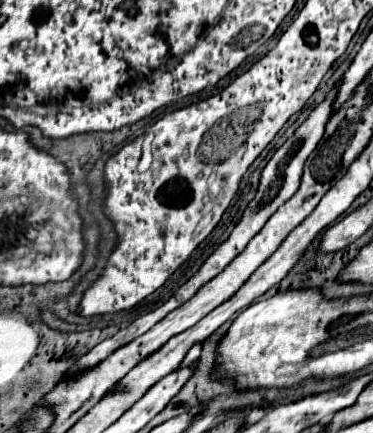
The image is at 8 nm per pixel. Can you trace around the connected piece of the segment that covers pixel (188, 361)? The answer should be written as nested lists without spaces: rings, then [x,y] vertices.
[[[196,343],[187,351],[187,355],[185,355],[185,359],[181,361],[181,365],[179,365],[179,369],[183,369],[183,367],[191,367],[197,359],[199,359],[202,352],[202,344]]]

